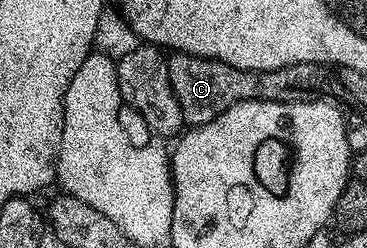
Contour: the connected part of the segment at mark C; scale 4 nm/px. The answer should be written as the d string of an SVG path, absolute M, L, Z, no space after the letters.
M177 51L169 54L166 62L168 79L180 103L182 120L187 126L203 125L220 115L229 105L241 101L324 101L337 102L343 96L341 85L325 68L316 63L292 63L288 67L269 69L263 73L253 69L237 69L223 61L207 57L193 57Z

